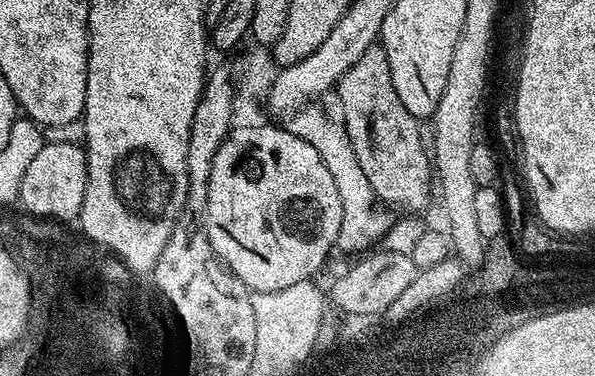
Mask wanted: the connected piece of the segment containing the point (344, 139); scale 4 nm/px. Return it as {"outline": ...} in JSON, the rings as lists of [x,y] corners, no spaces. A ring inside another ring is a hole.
{"outline":[[[310,104],[298,110],[288,119],[287,129],[299,136],[299,140],[307,140],[307,144],[311,144],[311,148],[323,156],[323,164],[327,164],[331,176],[335,176],[335,188],[339,188],[339,200],[343,200],[343,224],[336,246],[345,250],[349,256],[357,256],[377,246],[376,242],[388,232],[394,215],[377,198],[371,184],[367,184],[367,176],[363,176],[359,160],[355,160],[355,148],[351,148],[351,140],[344,125],[337,120],[332,122],[319,107],[320,105]]]}

